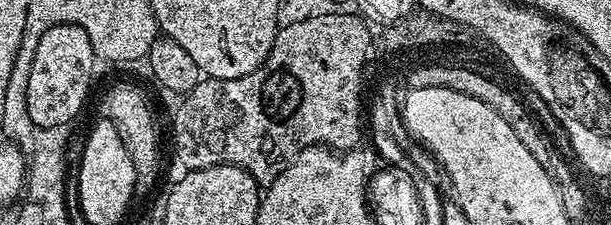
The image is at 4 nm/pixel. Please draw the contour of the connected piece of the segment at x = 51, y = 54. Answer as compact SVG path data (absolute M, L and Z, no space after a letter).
M74 24L51 26L35 46L31 74L27 74L25 109L36 128L72 125L81 112L93 84L93 47L87 30Z

